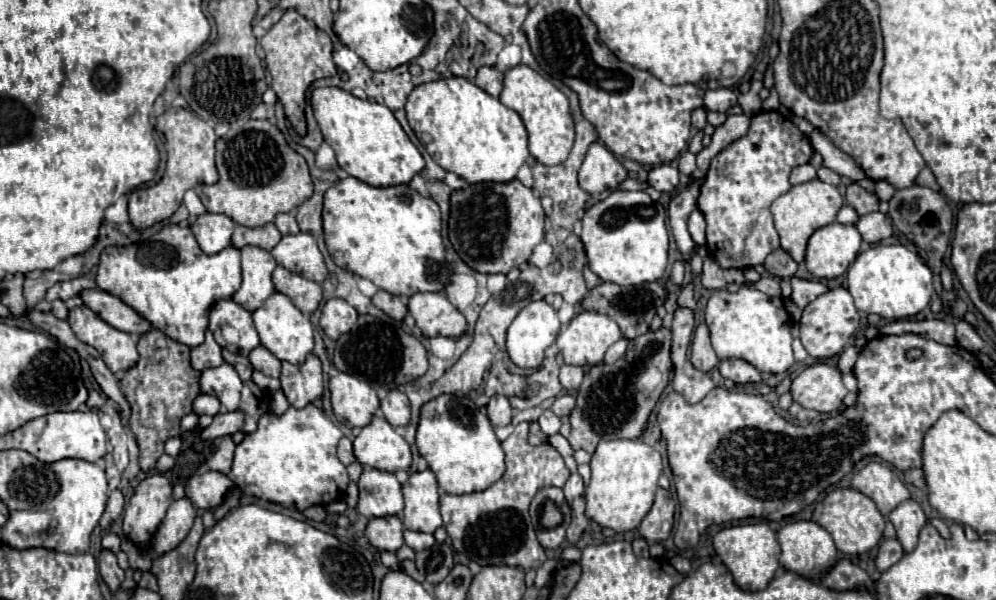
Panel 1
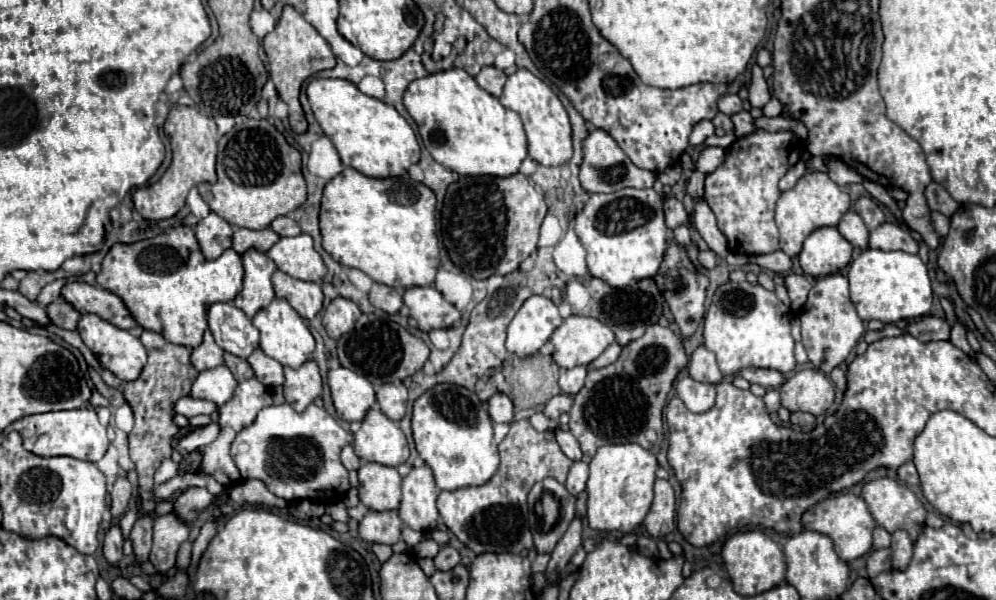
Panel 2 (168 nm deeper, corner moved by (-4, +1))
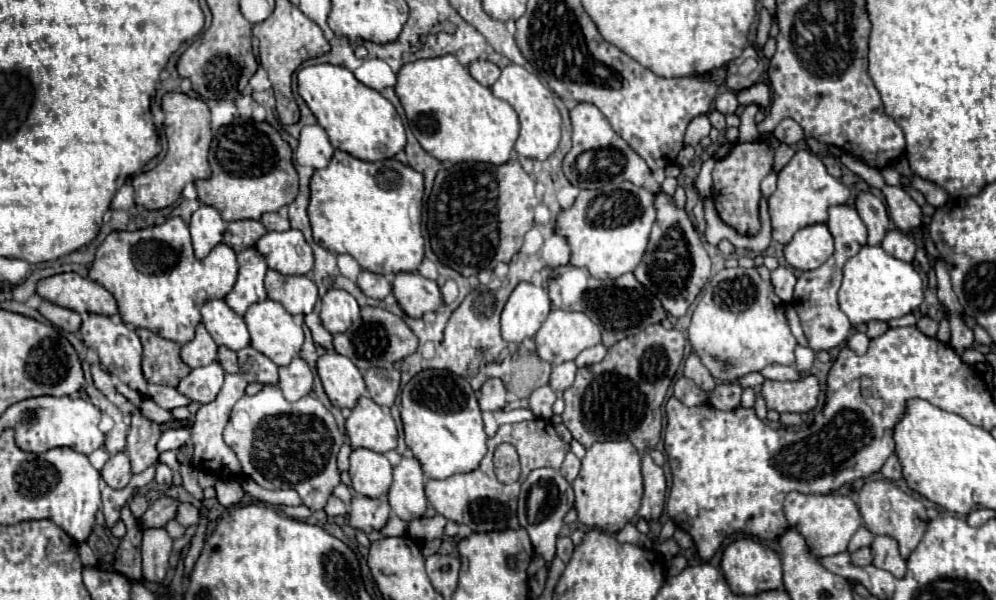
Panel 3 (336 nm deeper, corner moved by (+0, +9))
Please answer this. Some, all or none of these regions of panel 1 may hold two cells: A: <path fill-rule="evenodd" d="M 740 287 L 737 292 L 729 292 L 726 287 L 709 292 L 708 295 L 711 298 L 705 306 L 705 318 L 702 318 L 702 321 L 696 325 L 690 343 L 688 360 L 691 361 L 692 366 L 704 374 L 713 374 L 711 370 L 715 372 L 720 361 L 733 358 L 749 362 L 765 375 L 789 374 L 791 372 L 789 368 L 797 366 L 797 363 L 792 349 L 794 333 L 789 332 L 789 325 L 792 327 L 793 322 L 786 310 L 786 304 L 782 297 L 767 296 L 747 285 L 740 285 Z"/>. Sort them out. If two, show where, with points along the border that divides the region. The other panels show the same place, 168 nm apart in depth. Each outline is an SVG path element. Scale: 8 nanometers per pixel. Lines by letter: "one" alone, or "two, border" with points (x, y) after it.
A: two, border (703, 321), (708, 330), (712, 349), (720, 360)

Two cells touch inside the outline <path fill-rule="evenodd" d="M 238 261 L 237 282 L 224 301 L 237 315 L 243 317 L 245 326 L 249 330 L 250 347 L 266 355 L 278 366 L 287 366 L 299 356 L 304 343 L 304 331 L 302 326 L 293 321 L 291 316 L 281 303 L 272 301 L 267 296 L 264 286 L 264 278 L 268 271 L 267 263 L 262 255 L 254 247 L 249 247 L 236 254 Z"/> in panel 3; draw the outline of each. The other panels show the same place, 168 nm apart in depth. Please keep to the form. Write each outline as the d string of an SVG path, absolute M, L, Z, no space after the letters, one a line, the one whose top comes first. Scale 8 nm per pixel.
M254 247L236 254L238 261L237 282L224 301L237 315L242 316L249 306L266 301L268 298L264 278L267 263Z
M267 298L249 306L242 317L249 330L250 347L269 357L275 365L287 366L294 357L299 356L304 343L303 328L293 321L294 317L285 311L281 303Z

